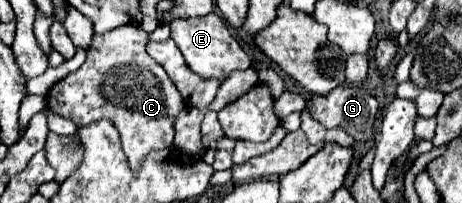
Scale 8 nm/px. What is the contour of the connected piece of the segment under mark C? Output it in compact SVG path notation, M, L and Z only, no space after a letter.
M136 24L96 34L86 62L76 72L56 82L46 96L46 104L52 112L78 126L88 126L102 118L114 122L130 170L138 170L148 152L172 146L174 120L180 110L184 110L182 96L170 82L166 70L148 56L146 42L146 32Z

